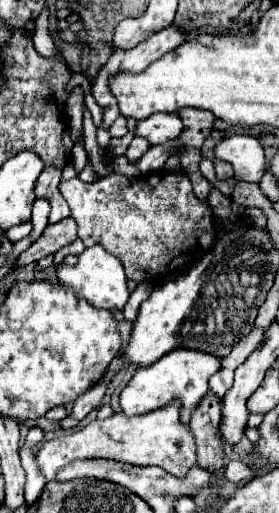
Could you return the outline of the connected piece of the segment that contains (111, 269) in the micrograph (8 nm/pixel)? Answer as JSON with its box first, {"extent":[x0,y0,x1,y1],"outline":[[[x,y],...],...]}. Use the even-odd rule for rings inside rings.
{"extent":[56,246,128,310],"outline":[[[90,246],[84,248],[82,254],[76,256],[76,264],[60,264],[56,266],[56,278],[62,286],[70,288],[78,298],[90,302],[96,308],[118,308],[122,310],[124,304],[128,302],[128,288],[126,288],[126,276],[124,276],[124,268],[118,262],[118,258],[114,258],[112,254],[106,254],[106,250],[102,250],[102,246]]]}

